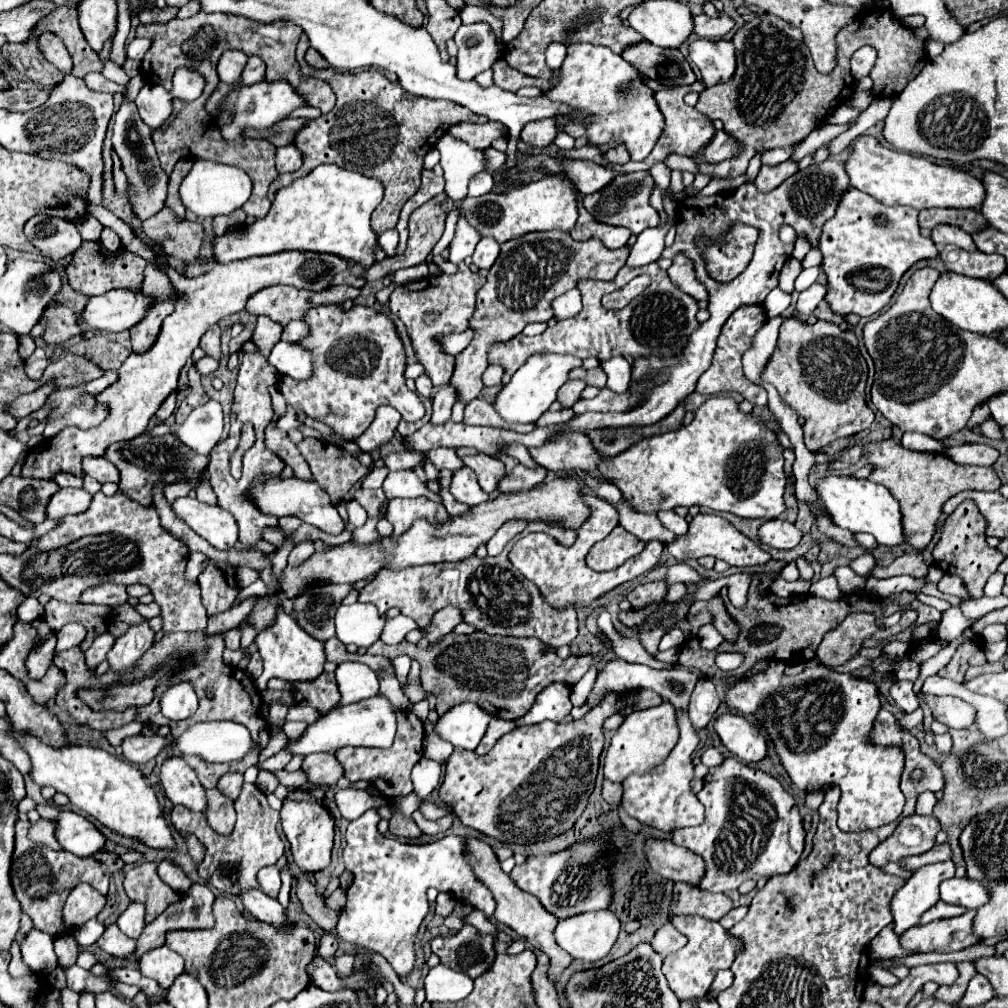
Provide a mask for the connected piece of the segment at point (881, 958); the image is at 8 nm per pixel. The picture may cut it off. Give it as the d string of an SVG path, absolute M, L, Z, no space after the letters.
M890 924L888 928L884 928L880 932L880 936L876 940L872 940L872 944L868 946L868 954L870 954L870 958L874 958L878 962L878 966L882 966L882 962L906 958L914 952L902 948L902 944L898 942L898 936L892 932L892 924Z

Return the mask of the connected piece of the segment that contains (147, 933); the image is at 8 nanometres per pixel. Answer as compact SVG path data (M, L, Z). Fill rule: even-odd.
M192 884L190 894L180 902L170 904L152 924L148 924L142 936L136 940L140 956L148 950L160 948L166 942L166 932L170 930L204 930L214 926L214 892L206 884Z

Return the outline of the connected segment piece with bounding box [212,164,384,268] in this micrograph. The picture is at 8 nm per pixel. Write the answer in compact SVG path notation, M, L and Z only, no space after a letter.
M320 164L306 178L294 180L280 188L274 196L270 212L246 226L246 230L230 232L214 238L214 260L228 264L252 256L278 254L286 250L326 252L350 264L370 268L376 262L378 238L370 226L374 208L382 202L384 186L380 180L340 168L336 164Z

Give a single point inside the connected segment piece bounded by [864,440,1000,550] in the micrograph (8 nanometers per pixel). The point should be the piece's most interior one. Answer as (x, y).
(921, 481)

